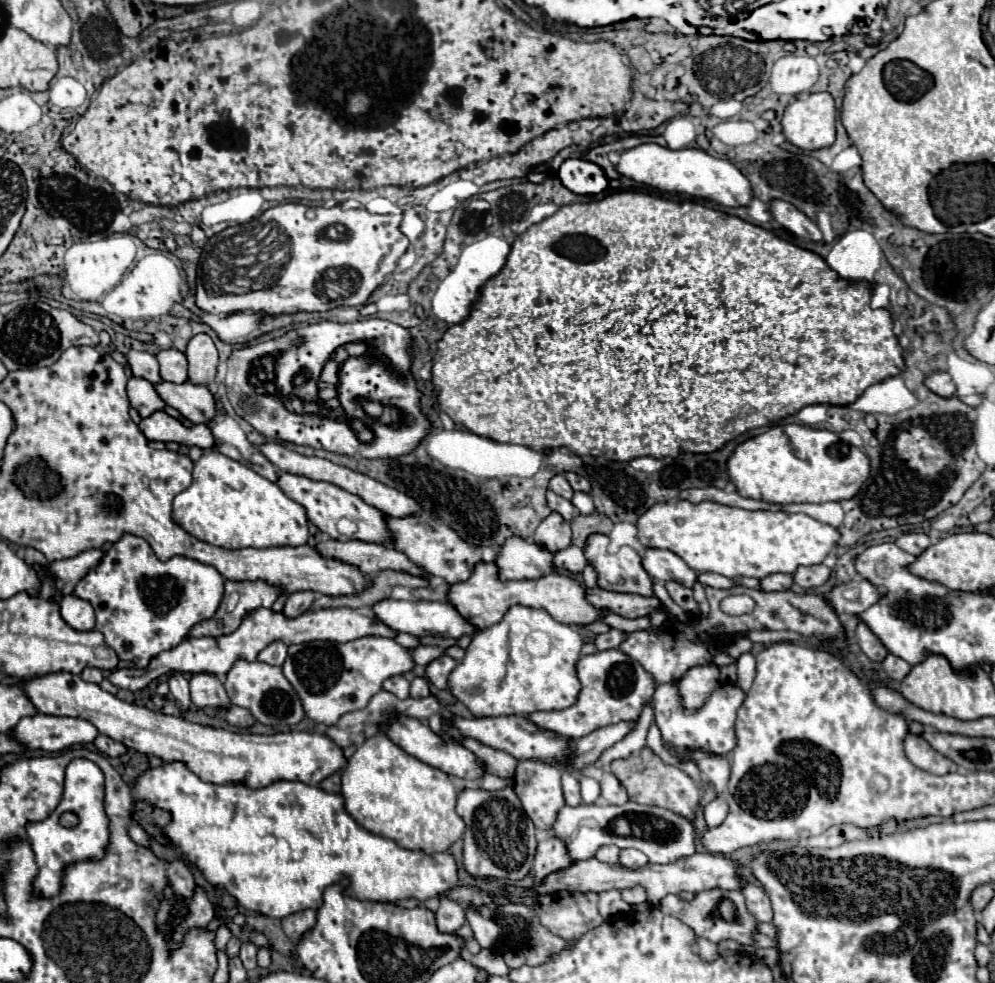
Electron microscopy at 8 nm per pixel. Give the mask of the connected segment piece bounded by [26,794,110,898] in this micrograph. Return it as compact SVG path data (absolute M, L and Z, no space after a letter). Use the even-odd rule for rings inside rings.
M66 794L66 798L62 798L62 802L46 820L26 824L26 840L34 850L34 860L38 866L38 874L32 880L32 892L40 898L56 896L62 890L64 870L76 862L102 860L108 848L108 838L110 838L108 818L104 814L104 804L100 800L100 794L90 794L90 798L86 798L84 794ZM66 810L74 812L80 818L76 828L64 828L60 824L58 818Z

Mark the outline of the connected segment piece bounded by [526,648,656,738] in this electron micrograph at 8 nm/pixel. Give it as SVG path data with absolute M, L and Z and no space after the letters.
M616 648L580 656L576 672L582 688L578 700L570 708L554 712L532 712L526 718L538 724L538 728L558 732L560 736L580 738L598 728L618 724L618 720L638 720L642 708L650 702L656 688L652 676L638 662L632 662L624 652Z

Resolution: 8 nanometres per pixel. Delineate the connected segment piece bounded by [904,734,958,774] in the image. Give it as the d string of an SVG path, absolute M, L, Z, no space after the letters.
M916 734L906 736L904 752L906 752L906 758L914 766L918 766L926 772L932 772L932 774L948 774L948 772L956 772L956 768L958 768L952 760L948 760L946 756L932 750L932 746L922 736L916 736Z

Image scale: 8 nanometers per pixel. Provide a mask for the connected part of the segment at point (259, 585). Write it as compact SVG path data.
M262 580L256 582L230 582L224 584L224 596L220 600L218 612L210 620L202 620L190 630L190 636L222 636L230 634L240 626L242 616L252 612L258 606L270 608L274 600L284 594L278 586L270 586Z

